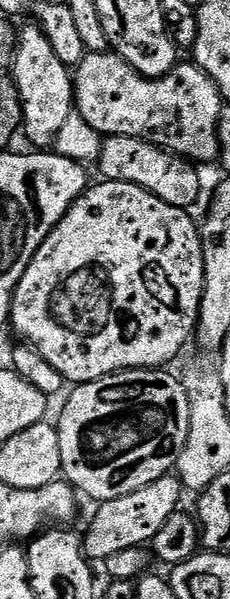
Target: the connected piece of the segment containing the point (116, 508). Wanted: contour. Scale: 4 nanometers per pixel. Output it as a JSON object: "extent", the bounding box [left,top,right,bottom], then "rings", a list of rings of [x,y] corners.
{"extent":[82,473,185,560],"rings":[[[170,473],[162,475],[146,488],[138,488],[138,492],[99,503],[88,526],[88,535],[85,533],[82,538],[85,555],[92,560],[106,560],[118,552],[126,552],[126,548],[147,547],[152,538],[158,536],[162,524],[181,509],[180,497],[185,497],[185,494],[184,483],[175,473]]]}

